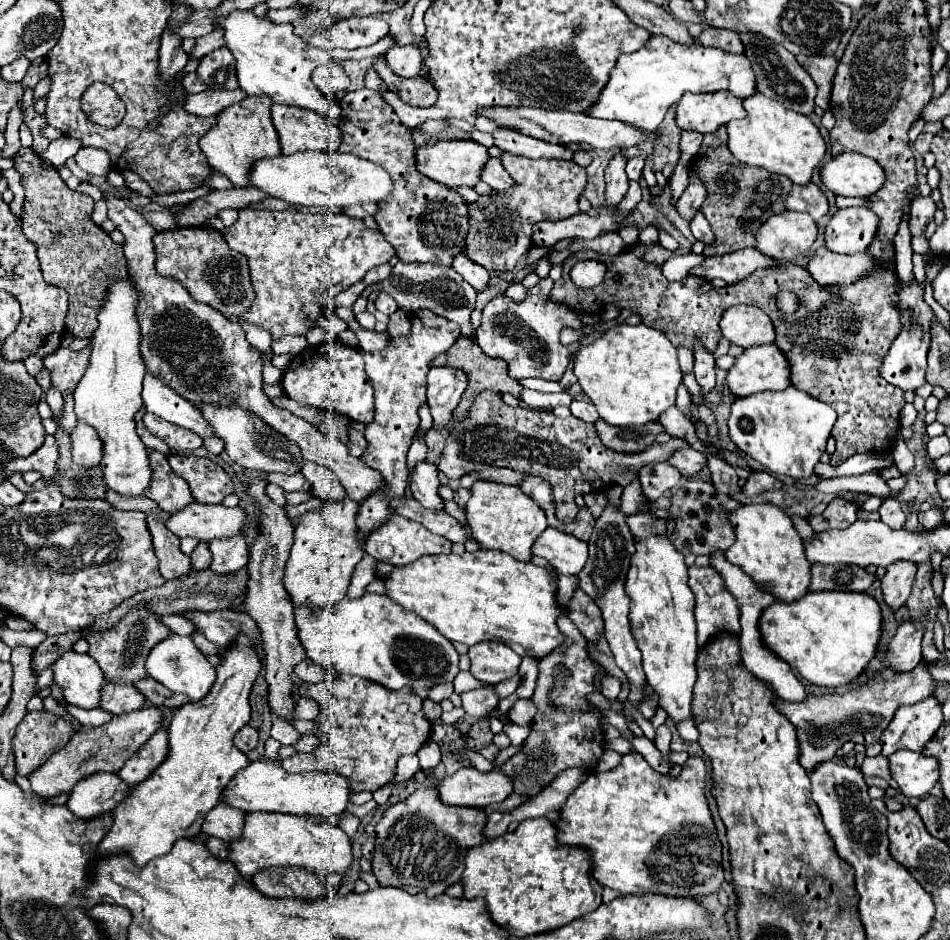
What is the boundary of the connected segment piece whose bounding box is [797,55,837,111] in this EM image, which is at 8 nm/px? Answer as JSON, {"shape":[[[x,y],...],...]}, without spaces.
{"shape":[[[799,55],[797,61],[805,67],[805,71],[813,77],[813,81],[817,83],[817,97],[815,97],[815,105],[821,107],[823,111],[829,109],[829,95],[831,95],[831,81],[833,81],[833,73],[837,69],[837,61],[835,57],[805,57]]]}

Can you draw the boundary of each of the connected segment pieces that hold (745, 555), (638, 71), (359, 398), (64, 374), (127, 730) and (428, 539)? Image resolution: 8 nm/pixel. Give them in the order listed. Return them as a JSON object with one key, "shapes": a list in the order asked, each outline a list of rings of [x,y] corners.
{"shapes":[[[[743,505],[733,511],[733,527],[735,527],[735,543],[727,549],[727,559],[737,563],[763,591],[771,593],[777,601],[793,603],[809,593],[811,583],[811,563],[805,557],[803,539],[789,515],[777,505]]],[[[651,37],[639,51],[619,55],[609,73],[609,83],[599,93],[597,103],[587,109],[587,115],[597,119],[621,119],[641,129],[657,129],[665,111],[673,103],[679,103],[685,91],[715,93],[721,89],[741,99],[753,95],[755,79],[745,55],[729,55],[721,49],[703,45],[681,45],[669,37]]],[[[341,341],[333,345],[315,345],[301,351],[281,379],[283,393],[303,405],[337,411],[351,421],[369,423],[373,419],[373,389],[365,377],[365,361],[355,347],[349,347]]],[[[87,345],[81,351],[72,351],[68,348],[59,348],[53,355],[43,359],[43,365],[51,373],[53,387],[59,393],[73,393],[81,377],[85,375],[85,369],[89,365],[91,357],[91,345]]],[[[143,707],[139,711],[133,713],[125,713],[115,717],[113,721],[101,725],[101,727],[81,727],[79,733],[75,733],[75,737],[69,741],[69,747],[63,747],[61,751],[57,751],[57,755],[51,755],[47,759],[45,765],[41,765],[31,777],[31,789],[37,795],[43,797],[55,797],[61,793],[69,793],[75,783],[79,783],[81,779],[95,775],[95,773],[117,773],[125,761],[155,733],[161,729],[163,723],[163,715],[159,707]]],[[[395,515],[383,527],[379,527],[377,531],[373,531],[367,537],[367,541],[365,541],[365,553],[373,555],[377,561],[385,561],[385,563],[391,563],[395,567],[401,567],[401,565],[413,563],[417,557],[423,557],[423,555],[451,553],[451,541],[445,539],[445,537],[441,537],[441,535],[431,533],[429,529],[425,529],[417,521],[411,521],[407,517]]]]}

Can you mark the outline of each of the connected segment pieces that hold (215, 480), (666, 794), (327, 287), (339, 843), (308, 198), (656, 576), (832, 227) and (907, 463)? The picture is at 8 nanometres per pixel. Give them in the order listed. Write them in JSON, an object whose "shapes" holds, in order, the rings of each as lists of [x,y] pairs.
{"shapes":[[[[169,455],[169,465],[189,483],[197,503],[221,503],[225,495],[233,493],[231,477],[211,459],[193,455]]],[[[631,751],[627,753],[621,763],[607,773],[591,773],[585,783],[581,783],[581,787],[577,787],[565,807],[561,809],[561,821],[557,821],[557,829],[559,829],[559,841],[563,845],[575,845],[575,847],[585,847],[587,851],[591,851],[593,861],[595,861],[595,879],[605,885],[611,887],[615,891],[619,891],[621,895],[627,893],[663,893],[663,895],[681,895],[681,897],[703,897],[703,895],[711,895],[717,893],[725,881],[725,873],[721,867],[721,841],[717,839],[717,829],[713,825],[713,817],[707,805],[707,797],[705,797],[705,779],[707,779],[707,765],[701,757],[689,757],[687,763],[683,765],[681,773],[677,777],[669,777],[669,775],[661,775],[657,773],[645,759],[641,753]]],[[[241,209],[241,211],[239,211],[239,219],[237,219],[231,227],[225,227],[223,237],[225,237],[225,241],[229,243],[231,249],[237,249],[239,253],[243,253],[243,255],[249,257],[251,281],[253,281],[253,289],[255,289],[255,293],[257,293],[257,297],[255,297],[255,301],[251,303],[249,311],[245,311],[245,313],[239,317],[239,323],[241,323],[241,325],[243,325],[243,323],[249,323],[249,325],[255,325],[255,327],[267,329],[267,331],[271,333],[271,339],[273,339],[273,341],[277,341],[277,339],[281,339],[281,337],[285,337],[285,335],[307,335],[307,331],[319,327],[319,321],[321,321],[321,315],[323,314],[323,307],[325,307],[325,303],[327,303],[327,294],[329,297],[334,298],[340,292],[349,289],[351,285],[359,283],[359,281],[365,277],[365,273],[367,273],[369,269],[387,263],[387,261],[395,255],[393,245],[391,245],[391,243],[389,243],[389,241],[387,241],[379,231],[369,229],[369,227],[363,223],[363,219],[353,219],[353,217],[349,217],[349,215],[333,215],[333,213],[327,213],[327,215],[311,215],[311,213],[291,211],[291,209],[289,209],[289,211]]],[[[247,813],[243,839],[229,843],[229,859],[235,863],[243,877],[253,877],[267,867],[303,867],[313,871],[317,877],[327,877],[333,873],[345,875],[353,863],[353,845],[347,833],[341,827],[333,827],[329,823],[313,823],[303,815],[291,813]]],[[[303,151],[297,155],[279,155],[263,159],[253,165],[251,185],[279,197],[293,205],[303,207],[321,207],[321,209],[345,209],[349,205],[363,203],[381,203],[393,191],[393,179],[379,165],[359,159],[351,153],[313,153]]],[[[649,537],[637,541],[637,551],[631,559],[631,567],[627,571],[627,591],[633,599],[633,609],[629,613],[631,629],[637,639],[637,647],[643,653],[643,669],[647,673],[647,683],[659,695],[659,707],[669,713],[669,717],[679,723],[685,719],[693,719],[693,681],[697,677],[696,662],[698,648],[695,625],[695,595],[687,585],[687,565],[685,555],[679,553],[667,537]]],[[[867,207],[839,209],[825,227],[825,243],[835,253],[863,253],[875,241],[879,217]]],[[[897,440],[892,450],[894,464],[902,474],[910,473],[914,469],[914,455],[908,449],[904,440]]]]}

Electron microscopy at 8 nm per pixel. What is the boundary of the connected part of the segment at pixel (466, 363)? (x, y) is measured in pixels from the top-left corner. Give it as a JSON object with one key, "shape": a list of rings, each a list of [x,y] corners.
{"shape":[[[463,335],[457,337],[457,341],[453,343],[453,347],[451,347],[449,351],[441,353],[441,355],[433,361],[433,365],[457,367],[457,369],[463,369],[463,371],[467,373],[469,385],[467,385],[461,401],[459,401],[459,407],[455,407],[455,411],[453,411],[453,419],[455,419],[455,421],[461,421],[461,419],[465,419],[465,417],[469,415],[469,409],[471,409],[471,405],[475,403],[475,397],[477,397],[481,391],[485,391],[485,389],[493,389],[493,391],[497,391],[497,393],[501,393],[501,395],[503,395],[503,393],[513,393],[515,397],[519,397],[519,393],[521,393],[521,389],[523,389],[523,387],[519,385],[519,381],[515,381],[515,379],[509,377],[508,364],[505,363],[503,359],[487,357],[473,339],[463,337]]]}

